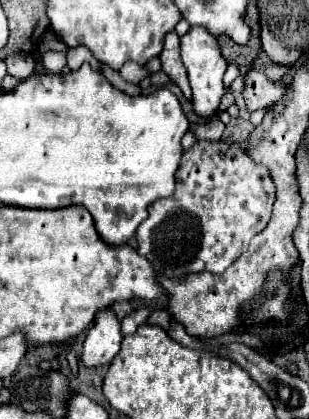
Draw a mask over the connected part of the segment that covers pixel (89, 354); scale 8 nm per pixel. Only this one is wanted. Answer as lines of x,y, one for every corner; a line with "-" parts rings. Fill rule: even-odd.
106,309
98,313
98,319
94,321
94,327
90,327
84,351
82,351
82,365
84,367
102,367
108,365
120,351
120,321
116,315

